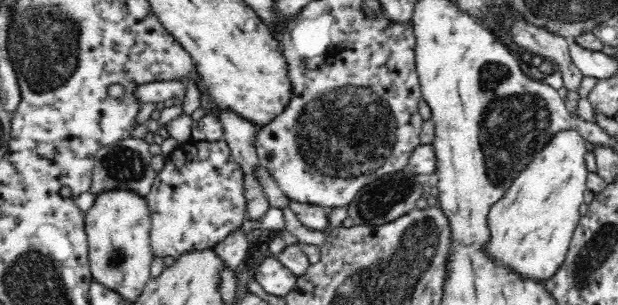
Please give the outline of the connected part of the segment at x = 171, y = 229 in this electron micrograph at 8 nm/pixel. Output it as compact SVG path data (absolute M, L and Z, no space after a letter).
M227 141L180 142L166 156L163 169L156 174L151 192L144 199L152 220L154 256L177 258L183 250L216 246L246 220L243 175Z

